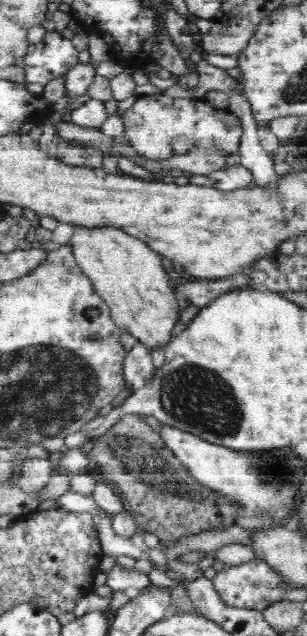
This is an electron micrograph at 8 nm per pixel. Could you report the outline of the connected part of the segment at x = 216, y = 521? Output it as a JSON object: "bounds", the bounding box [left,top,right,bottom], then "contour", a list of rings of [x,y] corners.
{"bounds":[87,414,248,541],"contour":[[[125,414],[108,432],[94,440],[95,447],[87,452],[98,471],[97,478],[122,492],[126,510],[144,528],[170,528],[170,530],[144,530],[152,532],[160,541],[176,541],[182,536],[200,533],[206,529],[227,528],[248,510],[235,499],[210,490],[192,478],[183,462],[167,448],[167,444],[139,414]]]}

